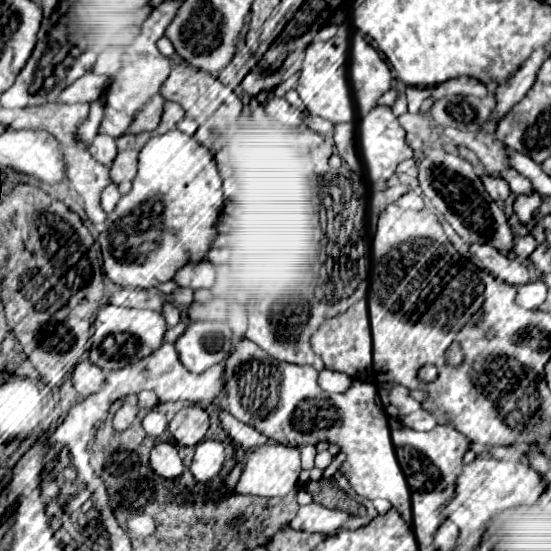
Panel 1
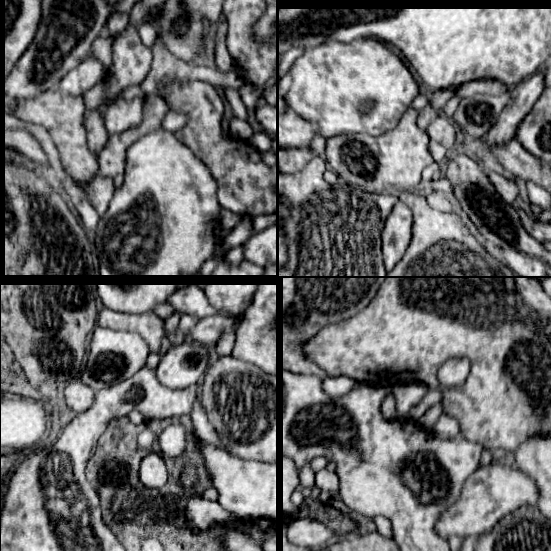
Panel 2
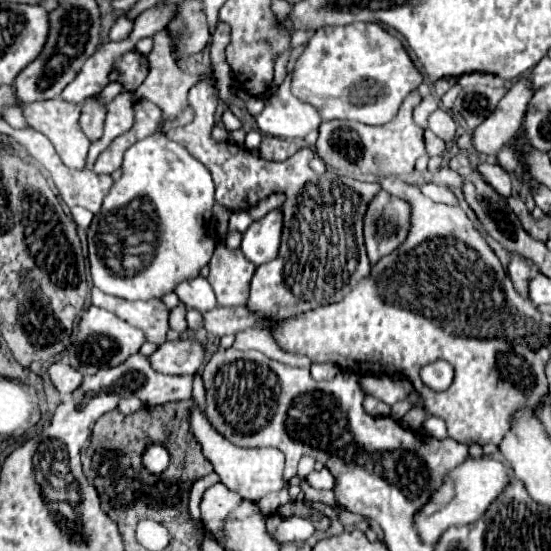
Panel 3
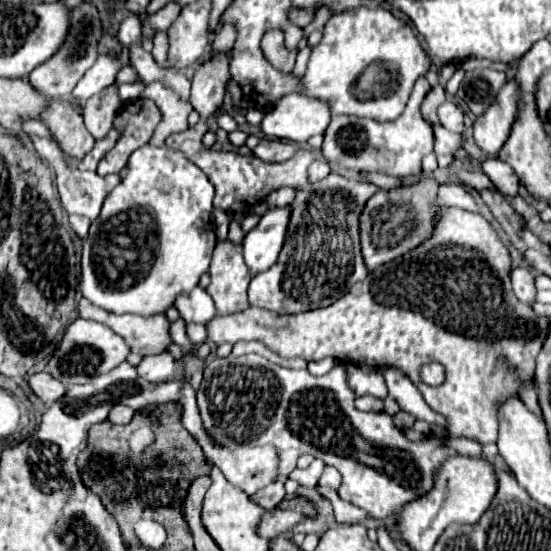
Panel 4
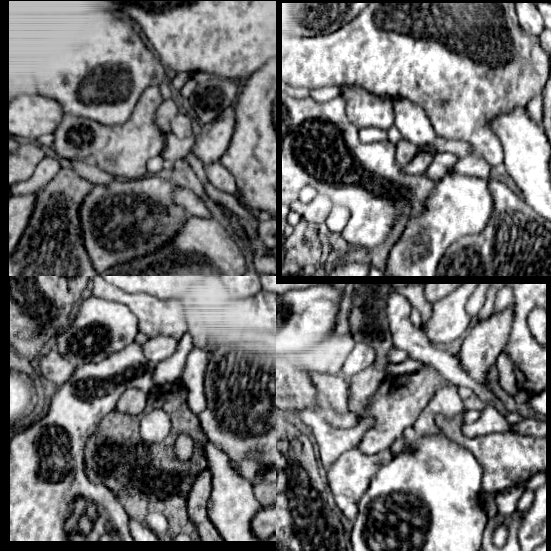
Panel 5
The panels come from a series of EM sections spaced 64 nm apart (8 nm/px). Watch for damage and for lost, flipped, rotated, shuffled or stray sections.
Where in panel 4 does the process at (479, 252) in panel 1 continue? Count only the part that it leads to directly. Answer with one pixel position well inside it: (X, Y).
(524, 286)

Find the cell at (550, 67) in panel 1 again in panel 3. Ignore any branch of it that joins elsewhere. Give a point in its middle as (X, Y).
(546, 72)

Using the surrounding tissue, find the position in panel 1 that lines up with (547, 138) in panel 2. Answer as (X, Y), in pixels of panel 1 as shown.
(532, 138)

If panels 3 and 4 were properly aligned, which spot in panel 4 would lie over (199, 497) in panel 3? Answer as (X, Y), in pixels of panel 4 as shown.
(200, 496)

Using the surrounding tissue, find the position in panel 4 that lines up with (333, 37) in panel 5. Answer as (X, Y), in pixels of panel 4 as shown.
(326, 311)

